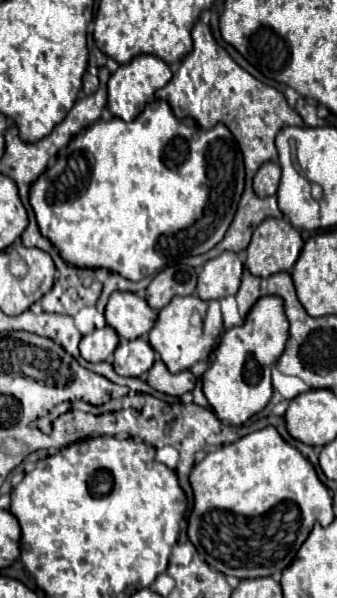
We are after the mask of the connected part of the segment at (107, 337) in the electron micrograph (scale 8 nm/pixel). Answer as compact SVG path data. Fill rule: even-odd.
M112 327L96 329L90 335L84 335L80 341L80 355L90 363L108 361L118 345L118 333Z

